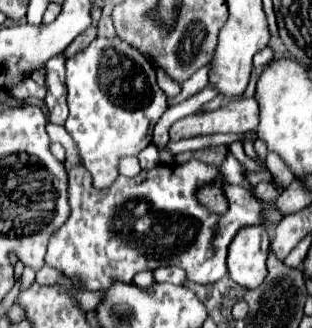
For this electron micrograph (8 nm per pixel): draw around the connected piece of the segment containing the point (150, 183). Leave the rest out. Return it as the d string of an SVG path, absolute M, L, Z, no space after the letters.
M191 159L187 163L177 165L157 165L149 171L141 171L137 177L119 177L109 189L97 191L91 185L91 175L81 167L73 167L69 171L69 205L71 205L71 217L61 225L59 231L53 233L49 239L45 265L63 271L67 277L75 277L81 283L83 291L99 291L105 289L113 279L121 279L125 283L131 283L133 277L139 271L153 271L157 267L177 265L183 267L187 273L187 279L193 283L215 283L223 275L227 275L227 247L235 233L243 225L263 225L261 217L261 203L253 197L251 191L235 185L225 185L225 195L229 199L229 211L223 217L217 217L215 213L207 211L197 199L197 189L219 177L219 169Z

